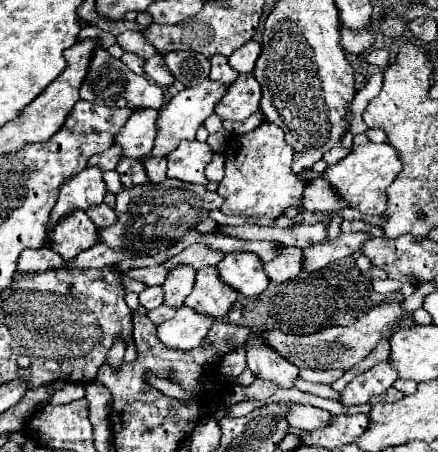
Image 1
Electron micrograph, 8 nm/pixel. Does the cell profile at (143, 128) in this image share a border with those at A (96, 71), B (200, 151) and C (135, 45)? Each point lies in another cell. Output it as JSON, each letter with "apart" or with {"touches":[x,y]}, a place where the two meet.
{"A":{"touches":[146,108]},"B":"apart","C":"apart"}

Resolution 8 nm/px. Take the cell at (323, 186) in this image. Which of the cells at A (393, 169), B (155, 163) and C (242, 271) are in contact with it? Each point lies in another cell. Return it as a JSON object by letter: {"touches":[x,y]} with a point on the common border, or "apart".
{"A":{"touches":[336,191]},"B":"apart","C":"apart"}

